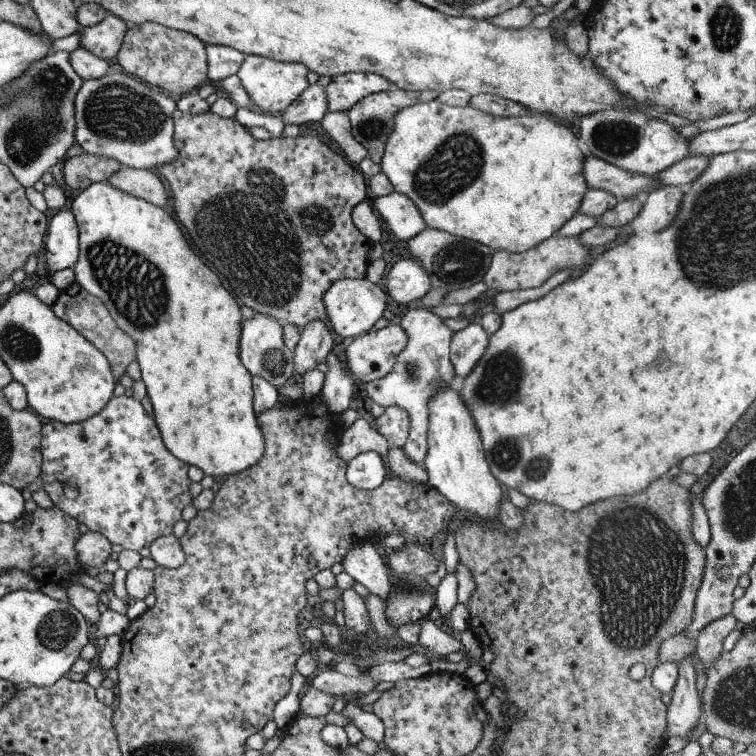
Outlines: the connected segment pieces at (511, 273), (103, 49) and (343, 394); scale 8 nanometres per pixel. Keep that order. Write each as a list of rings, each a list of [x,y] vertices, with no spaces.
[[[553,235],[525,252],[494,251],[490,256],[490,264],[484,272],[481,282],[491,293],[531,289],[541,286],[551,274],[555,274],[559,270],[575,268],[579,271],[584,268],[583,266],[587,266],[589,262],[592,262],[589,249],[585,248],[577,240],[577,237],[561,238],[561,236]]]
[[[106,13],[99,24],[87,28],[80,27],[79,46],[101,60],[109,60],[116,56],[126,30],[126,24],[121,18]]]
[[[329,352],[325,358],[327,370],[320,390],[321,401],[327,406],[328,412],[339,416],[349,406],[349,401],[353,396],[353,386],[355,386],[352,376],[339,358]]]

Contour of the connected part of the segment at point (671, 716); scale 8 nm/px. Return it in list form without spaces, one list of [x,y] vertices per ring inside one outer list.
[[[687,654],[681,661],[677,661],[677,679],[671,692],[671,702],[666,707],[666,736],[691,736],[691,731],[702,709],[700,696],[695,687],[695,668],[692,662],[693,654]]]

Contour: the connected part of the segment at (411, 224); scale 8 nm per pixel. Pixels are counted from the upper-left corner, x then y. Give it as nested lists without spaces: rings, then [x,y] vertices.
[[[392,191],[385,196],[374,197],[372,206],[397,240],[407,241],[409,238],[413,238],[415,234],[419,234],[426,227],[425,222],[421,220],[421,216],[417,212],[417,208],[415,208],[415,204],[404,194]]]

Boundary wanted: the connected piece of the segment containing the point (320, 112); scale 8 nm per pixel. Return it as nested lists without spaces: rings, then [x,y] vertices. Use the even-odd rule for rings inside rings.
[[[316,83],[307,85],[307,88],[285,108],[280,114],[284,125],[295,124],[298,127],[313,122],[320,122],[327,112],[327,98],[321,86]]]

